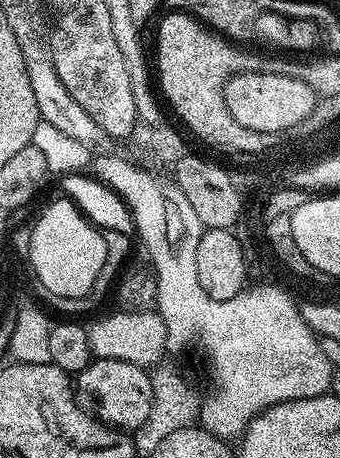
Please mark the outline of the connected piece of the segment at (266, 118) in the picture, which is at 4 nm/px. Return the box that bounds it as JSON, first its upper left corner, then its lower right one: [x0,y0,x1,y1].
[226,72,316,133]

